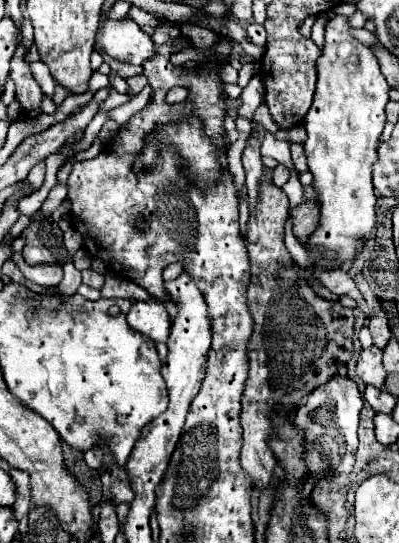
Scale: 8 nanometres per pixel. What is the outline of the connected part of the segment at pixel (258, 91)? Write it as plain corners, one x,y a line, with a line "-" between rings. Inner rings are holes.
253,76
249,84
242,90
240,94
242,105
238,109
238,115
247,119
253,118
256,109
263,101
264,94
265,86
261,76

